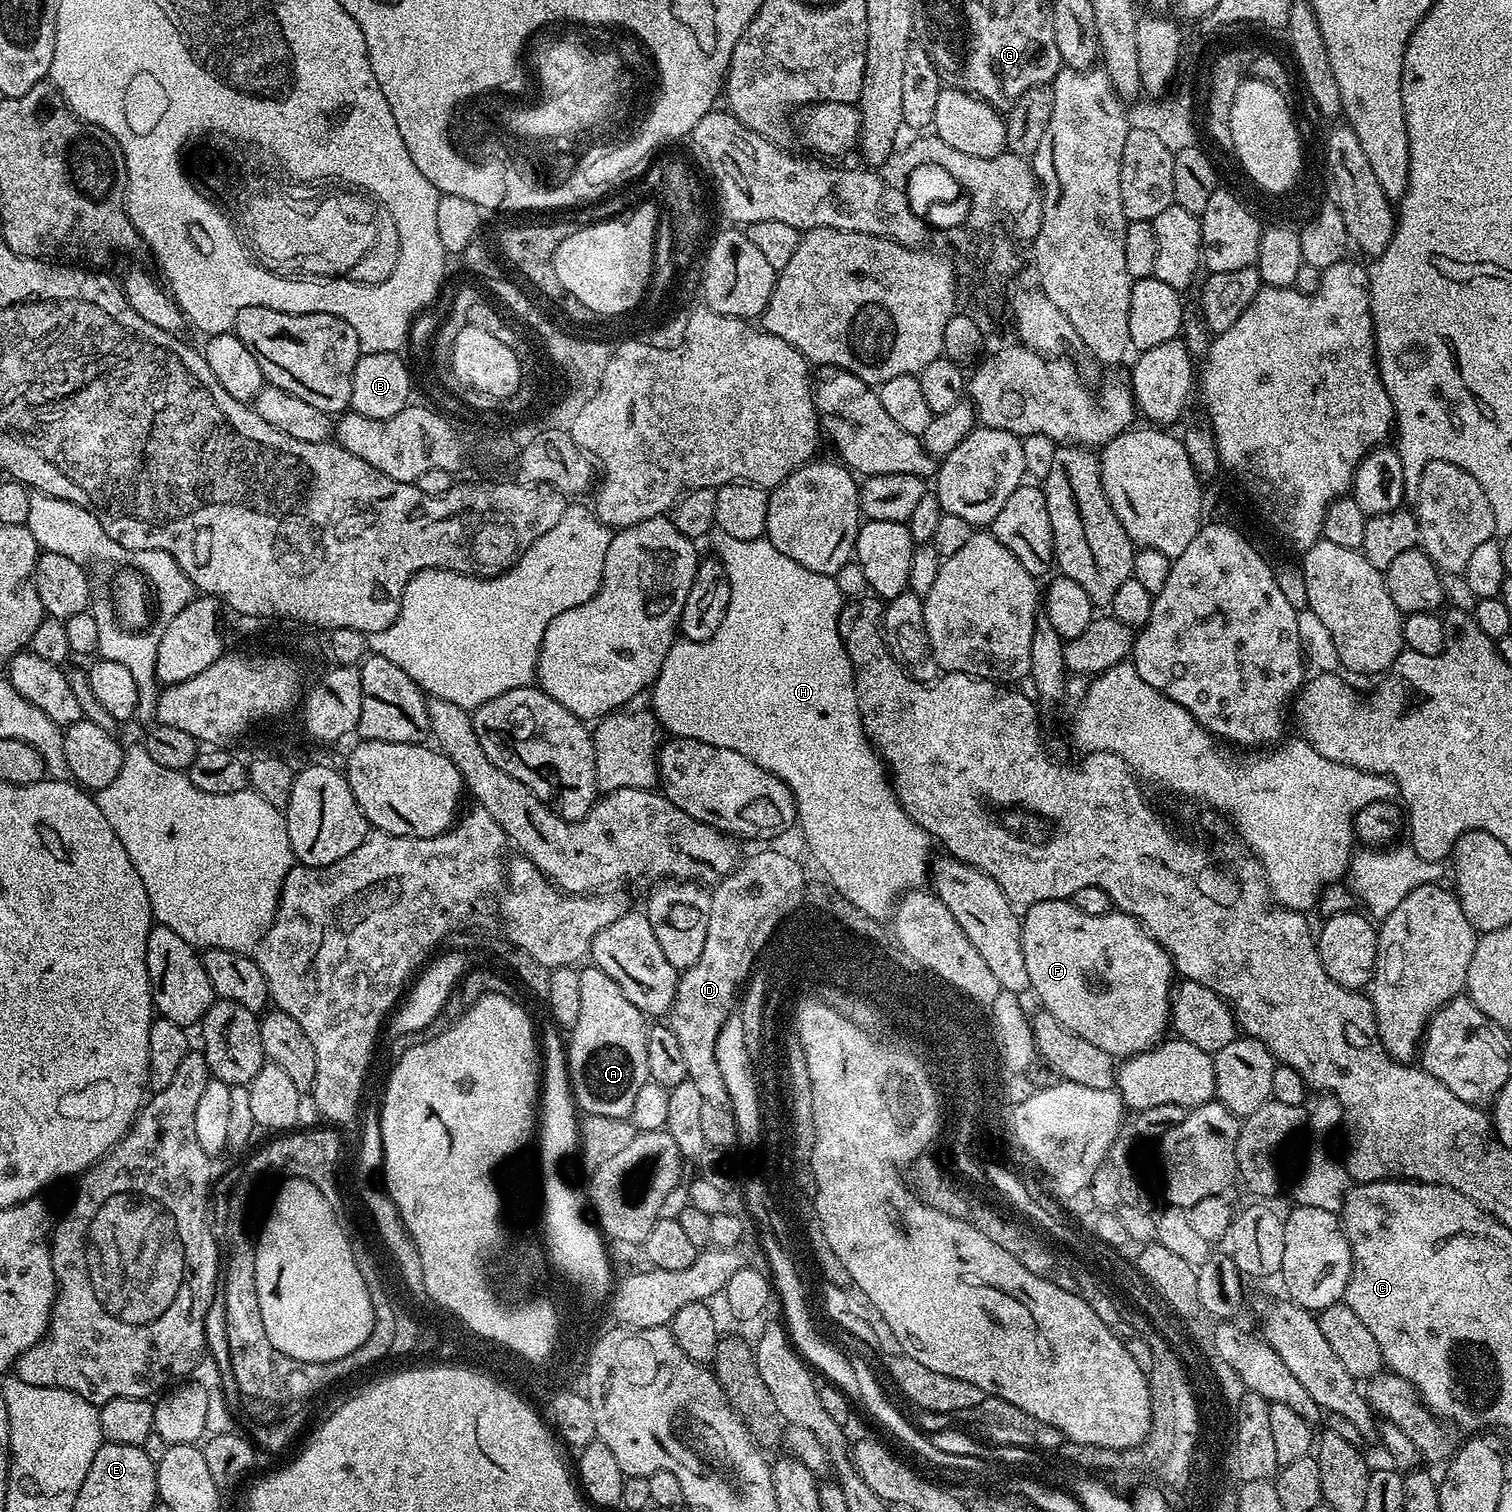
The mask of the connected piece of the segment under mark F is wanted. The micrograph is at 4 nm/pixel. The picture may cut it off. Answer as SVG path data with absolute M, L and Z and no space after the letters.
M1047 900L1031 904L1023 913L1020 937L1022 938L1022 954L1026 958L1026 974L1030 974L1032 983L1031 991L1036 992L1037 998L1040 999L1039 1007L1050 1013L1066 1030L1078 1034L1078 1038L1086 1038L1086 1042L1094 1042L1094 1046L1098 1046L1098 1050L1106 1050L1106 1054L1110 1054L1114 1058L1137 1056L1140 1052L1146 1052L1148 1049L1156 1047L1165 1039L1164 1031L1169 1031L1172 1015L1174 965L1167 950L1154 937L1149 936L1140 921L1119 910L1095 916L1094 914L1082 914L1082 910L1078 910L1076 905L1068 900Z

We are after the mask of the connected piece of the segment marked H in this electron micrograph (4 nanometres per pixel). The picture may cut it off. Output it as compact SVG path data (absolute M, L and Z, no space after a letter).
M723 534L717 537L712 544L713 550L716 551L713 553L715 559L724 563L730 582L730 602L726 606L722 626L718 626L718 630L709 640L694 642L681 639L673 643L672 648L666 654L664 665L660 667L660 672L656 675L656 682L650 689L651 711L660 721L661 729L665 733L673 737L685 736L694 738L698 742L710 742L710 746L726 746L726 750L738 750L738 754L750 758L755 764L767 768L778 779L783 780L796 799L798 828L804 831L804 840L808 843L813 858L820 863L820 868L828 875L829 882L837 888L834 888L835 891L858 910L862 910L863 914L869 915L874 920L887 921L894 905L905 892L925 887L930 876L930 855L928 856L930 837L922 826L918 826L908 816L907 810L900 804L880 753L872 747L872 741L864 733L864 717L860 711L856 693L856 676L852 672L852 663L844 649L844 639L841 638L838 630L838 618L842 607L840 587L836 585L835 576L806 570L806 566L794 562L794 558L786 558L786 554L782 554L782 550L775 548L766 538L743 540Z

